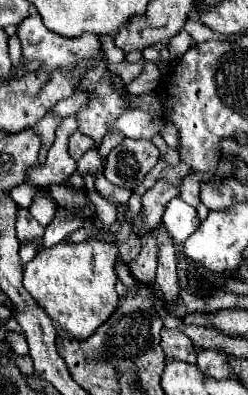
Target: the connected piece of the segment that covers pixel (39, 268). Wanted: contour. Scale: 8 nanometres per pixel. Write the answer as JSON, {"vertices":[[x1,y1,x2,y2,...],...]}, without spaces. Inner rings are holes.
{"vertices":[[85,240,79,244,73,242,59,242,51,248,37,250,35,258,25,264,23,270,23,286,35,298,35,302,55,320,63,330,71,332,77,340,89,338,117,308,119,296,115,292,115,262,119,258,119,244,117,242,99,242,99,240]]}

